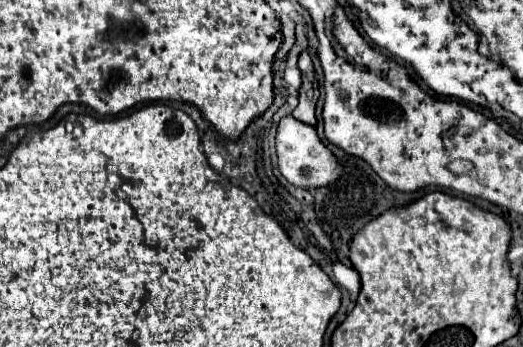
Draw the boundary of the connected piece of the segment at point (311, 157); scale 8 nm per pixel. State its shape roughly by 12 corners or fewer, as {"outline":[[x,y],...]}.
{"outline":[[286,116],[278,124],[280,174],[306,190],[342,174],[316,128]]}

